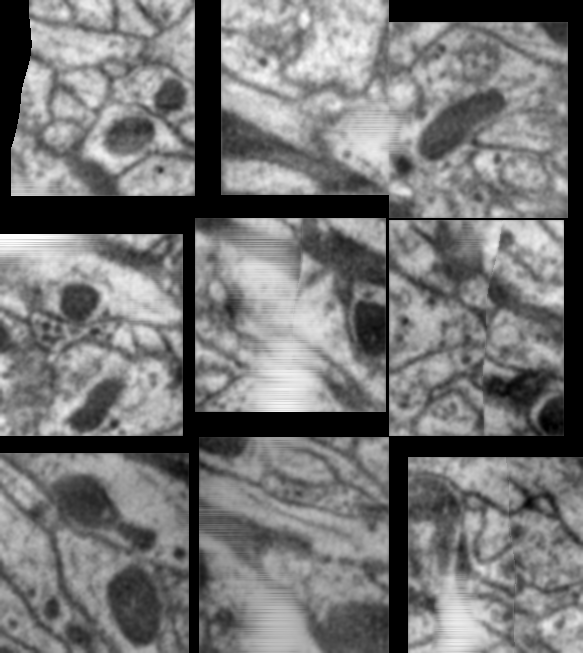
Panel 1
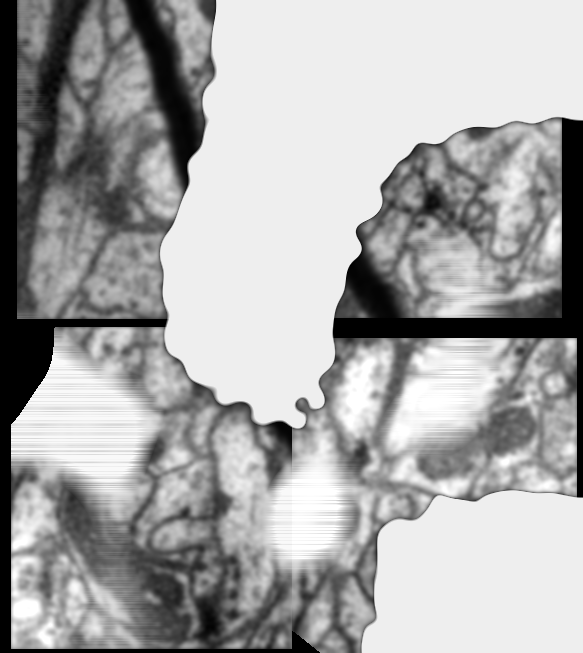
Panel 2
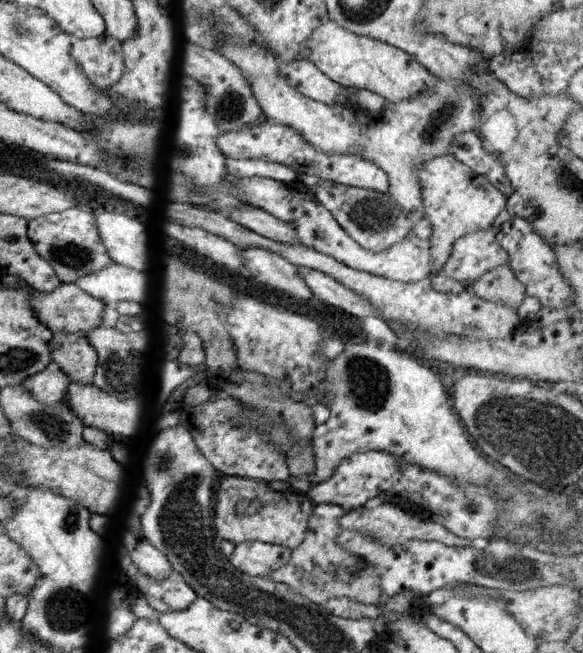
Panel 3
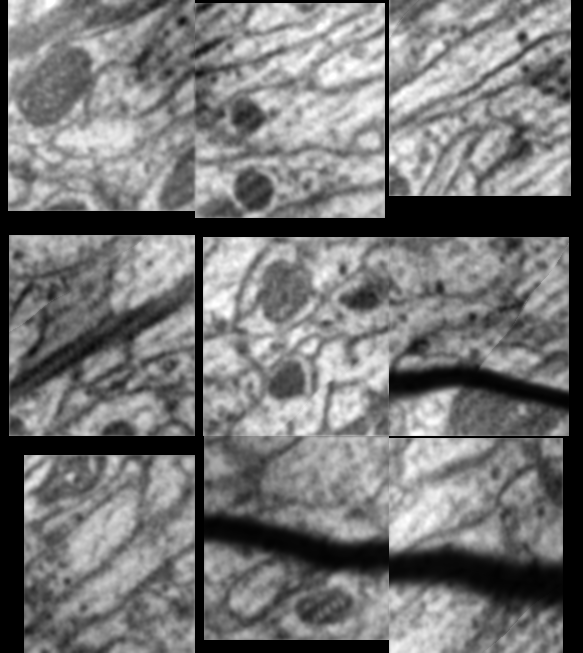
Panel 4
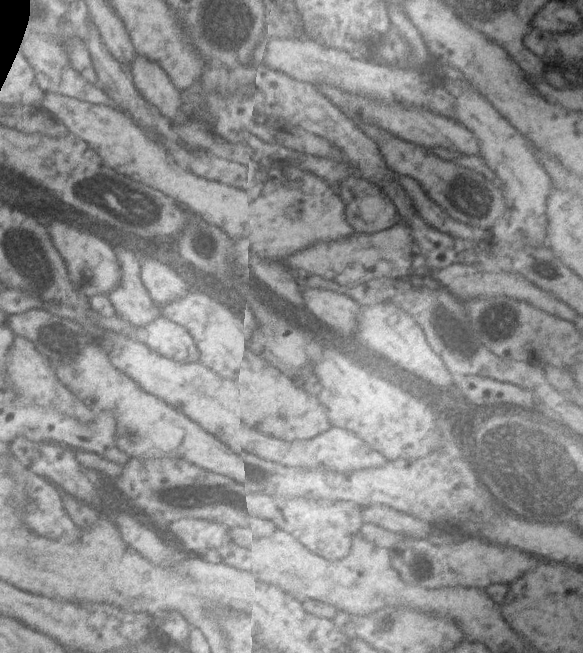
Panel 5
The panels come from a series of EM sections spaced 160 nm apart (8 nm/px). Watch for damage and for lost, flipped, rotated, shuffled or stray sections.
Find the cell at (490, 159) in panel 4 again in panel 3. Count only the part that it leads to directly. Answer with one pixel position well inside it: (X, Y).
(119, 18)

